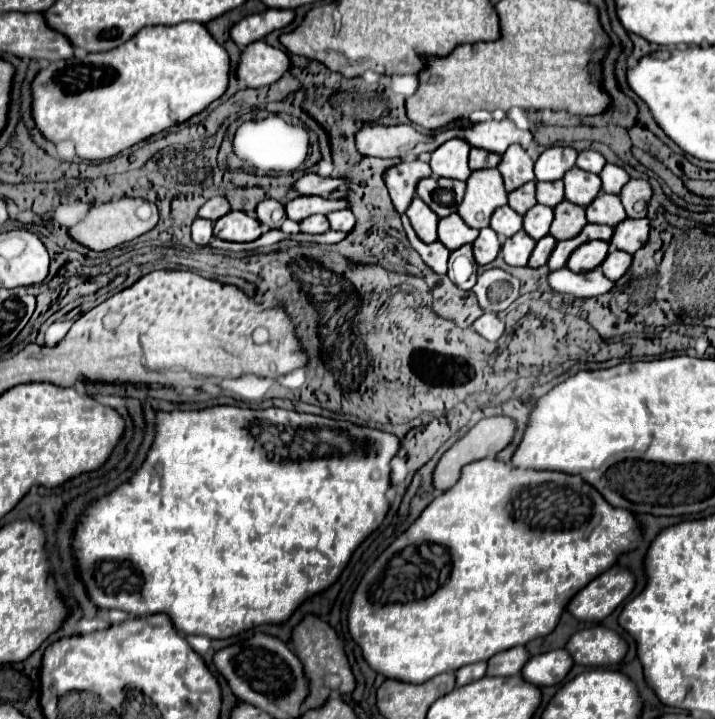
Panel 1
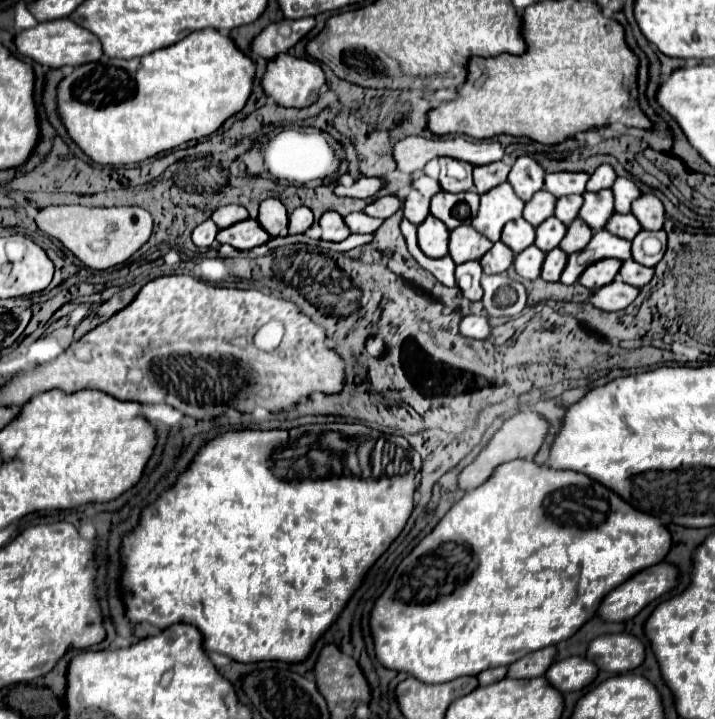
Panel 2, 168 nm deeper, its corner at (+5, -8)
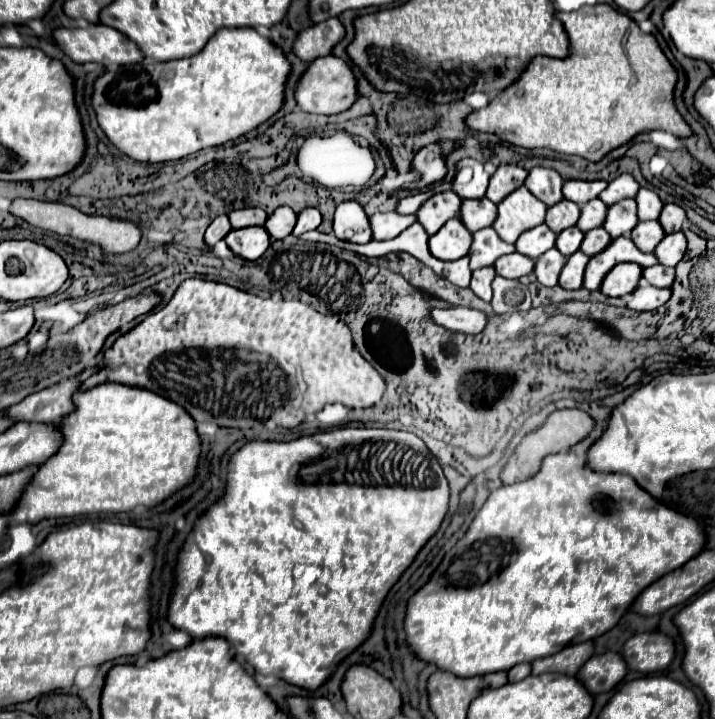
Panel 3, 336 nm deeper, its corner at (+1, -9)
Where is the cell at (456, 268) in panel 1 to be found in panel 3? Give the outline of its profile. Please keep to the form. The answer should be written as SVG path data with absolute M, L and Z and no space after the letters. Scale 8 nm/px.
M485 267L485 269L477 269L473 271L471 277L471 291L481 297L483 301L491 301L491 281L495 279L495 269L493 267Z

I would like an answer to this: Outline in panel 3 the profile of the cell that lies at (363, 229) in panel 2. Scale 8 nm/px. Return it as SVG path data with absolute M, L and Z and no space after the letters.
M397 211L391 213L375 213L371 215L371 227L373 227L373 239L395 239L401 235L407 227L417 223L417 215L401 215Z

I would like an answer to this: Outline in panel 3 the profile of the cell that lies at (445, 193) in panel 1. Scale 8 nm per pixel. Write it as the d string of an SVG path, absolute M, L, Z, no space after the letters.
M465 199L461 205L461 221L465 227L475 233L479 229L491 227L497 219L497 205L485 199Z

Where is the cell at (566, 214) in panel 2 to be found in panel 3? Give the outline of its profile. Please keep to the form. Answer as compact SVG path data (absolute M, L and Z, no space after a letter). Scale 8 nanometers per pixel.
M593 199L581 207L581 219L577 221L577 227L587 233L591 229L597 229L605 223L607 217L607 207L601 203L601 199Z

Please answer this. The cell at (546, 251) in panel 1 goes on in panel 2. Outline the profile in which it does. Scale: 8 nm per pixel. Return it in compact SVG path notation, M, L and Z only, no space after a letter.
M555 248L555 250L547 252L545 260L543 260L543 266L541 266L541 278L549 280L549 282L557 282L559 274L565 266L565 258L567 258L567 254L561 248Z

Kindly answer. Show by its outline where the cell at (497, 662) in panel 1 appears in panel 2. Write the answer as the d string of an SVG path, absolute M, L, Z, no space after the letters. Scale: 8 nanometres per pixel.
M543 648L543 650L535 650L523 658L519 658L517 662L507 666L507 676L509 678L537 678L543 676L545 670L549 668L549 664L553 662L555 656L555 648Z

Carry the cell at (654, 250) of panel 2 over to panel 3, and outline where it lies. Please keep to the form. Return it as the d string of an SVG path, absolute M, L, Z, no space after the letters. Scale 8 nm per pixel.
M679 231L679 233L667 235L667 237L657 245L655 255L659 257L659 263L661 263L661 265L675 267L675 265L685 257L685 251L687 251L687 239L685 239L683 231Z

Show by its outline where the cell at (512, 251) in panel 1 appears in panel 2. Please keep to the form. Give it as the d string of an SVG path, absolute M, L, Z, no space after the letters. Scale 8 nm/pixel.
M529 246L523 252L515 254L513 268L519 276L535 280L539 276L539 270L541 270L541 258L545 258L545 252L537 250L537 246Z

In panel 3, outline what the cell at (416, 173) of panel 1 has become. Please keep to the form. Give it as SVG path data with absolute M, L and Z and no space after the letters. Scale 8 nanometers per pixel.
M447 191L447 193L437 193L429 201L421 205L417 211L419 223L425 227L427 235L433 235L439 231L449 219L457 219L461 215L461 199L457 193Z

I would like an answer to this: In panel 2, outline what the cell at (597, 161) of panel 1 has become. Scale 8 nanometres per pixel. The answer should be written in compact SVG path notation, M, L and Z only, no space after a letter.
M601 164L587 180L587 190L589 192L599 192L603 188L609 188L613 184L613 178L615 178L615 172L609 164Z

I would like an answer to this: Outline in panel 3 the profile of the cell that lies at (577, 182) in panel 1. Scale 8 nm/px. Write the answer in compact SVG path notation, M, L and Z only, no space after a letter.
M625 199L625 203L617 203L617 207L609 207L609 219L605 219L603 227L613 235L613 239L629 235L635 225L639 223L637 219L637 203L635 199Z

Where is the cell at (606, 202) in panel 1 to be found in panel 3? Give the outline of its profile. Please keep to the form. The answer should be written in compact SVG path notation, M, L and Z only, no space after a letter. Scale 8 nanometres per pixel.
M641 221L631 231L631 239L635 241L635 245L643 253L653 253L655 247L661 243L663 237L665 237L665 231L663 231L663 227L661 227L659 221Z

